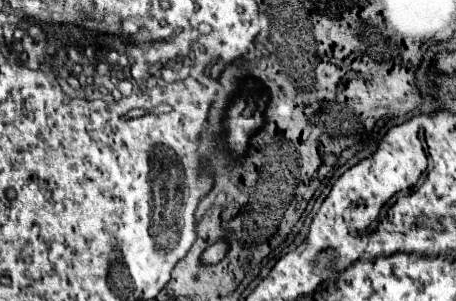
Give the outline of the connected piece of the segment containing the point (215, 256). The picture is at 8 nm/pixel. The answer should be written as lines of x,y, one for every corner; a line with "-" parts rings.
216,242
212,246
208,246
208,250
204,250
204,254
200,256
200,262
204,266
212,266
224,260
224,256
228,254
228,242

